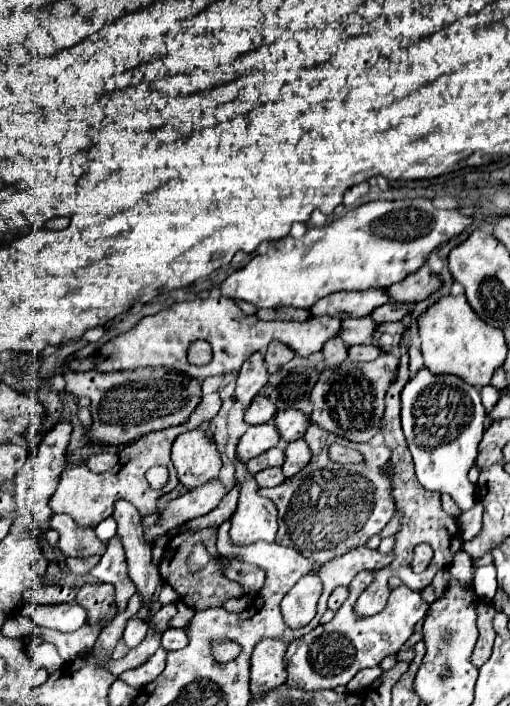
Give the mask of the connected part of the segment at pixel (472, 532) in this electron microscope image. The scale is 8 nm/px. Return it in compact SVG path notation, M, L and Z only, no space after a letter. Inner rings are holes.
M478 501L472 510L464 512L464 514L458 518L458 526L460 526L460 536L462 536L462 540L472 540L478 532L481 532L483 512L483 504Z

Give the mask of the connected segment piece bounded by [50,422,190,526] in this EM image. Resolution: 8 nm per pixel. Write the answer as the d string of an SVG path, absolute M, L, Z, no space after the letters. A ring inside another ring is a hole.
M184 422L180 426L164 428L164 430L146 434L146 436L138 438L132 444L126 444L124 450L118 454L118 464L112 470L104 472L104 474L96 474L96 472L88 470L86 466L64 470L62 476L60 476L60 484L56 486L56 492L52 494L52 500L50 500L52 512L70 514L82 526L100 524L106 516L110 516L114 512L114 500L118 500L118 498L124 498L124 500L132 502L142 516L156 512L156 500L162 494L170 492L178 484L178 476L176 476L176 470L174 470L172 460L170 460L170 448L172 448L172 442L174 442L174 438L178 434L190 430L188 426L190 424ZM162 464L168 468L168 484L164 488L160 488L160 490L154 490L146 480L146 472L152 466L162 466Z

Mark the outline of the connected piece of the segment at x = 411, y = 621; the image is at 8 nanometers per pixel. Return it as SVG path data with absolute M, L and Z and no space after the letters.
M360 572L352 580L350 596L336 612L334 620L328 624L318 624L306 636L288 644L284 664L288 672L288 680L284 686L300 688L300 690L324 690L336 688L340 684L348 684L358 670L378 666L380 660L388 654L398 654L402 644L412 636L414 626L422 620L428 612L428 602L420 596L420 592L412 592L408 586L398 586L390 592L388 604L376 616L356 616L354 604L358 596L368 588L372 582L372 572Z

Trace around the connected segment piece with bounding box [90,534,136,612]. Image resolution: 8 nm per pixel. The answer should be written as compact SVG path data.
M116 534L110 542L106 552L102 554L100 562L90 572L98 582L110 582L116 586L116 606L118 612L122 612L130 600L130 596L136 592L134 584L130 582L126 574L124 564L124 546L120 544L120 536Z

